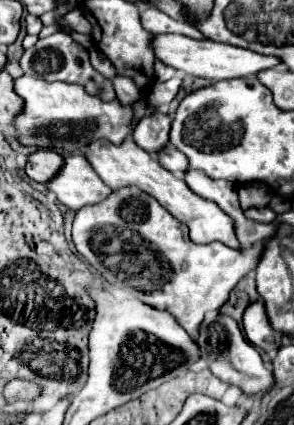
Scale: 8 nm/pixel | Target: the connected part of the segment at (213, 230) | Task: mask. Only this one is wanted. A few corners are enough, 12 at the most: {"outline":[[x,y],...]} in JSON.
{"outline":[[132,137],[93,141],[111,189],[137,187],[189,227],[193,243],[239,249],[233,219],[191,193]]}

